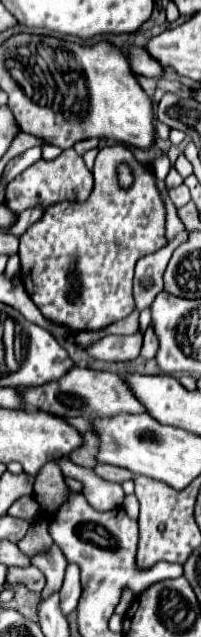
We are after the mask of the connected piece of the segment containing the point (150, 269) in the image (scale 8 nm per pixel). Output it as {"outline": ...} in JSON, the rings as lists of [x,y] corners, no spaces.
{"outline":[[[184,231],[176,235],[176,239],[172,243],[168,243],[166,247],[162,247],[160,251],[142,257],[136,263],[136,275],[134,275],[134,311],[142,313],[146,307],[150,307],[152,299],[162,291],[164,287],[164,271],[166,265],[170,261],[170,255],[174,251],[174,247],[178,247],[178,243],[184,239]]]}

